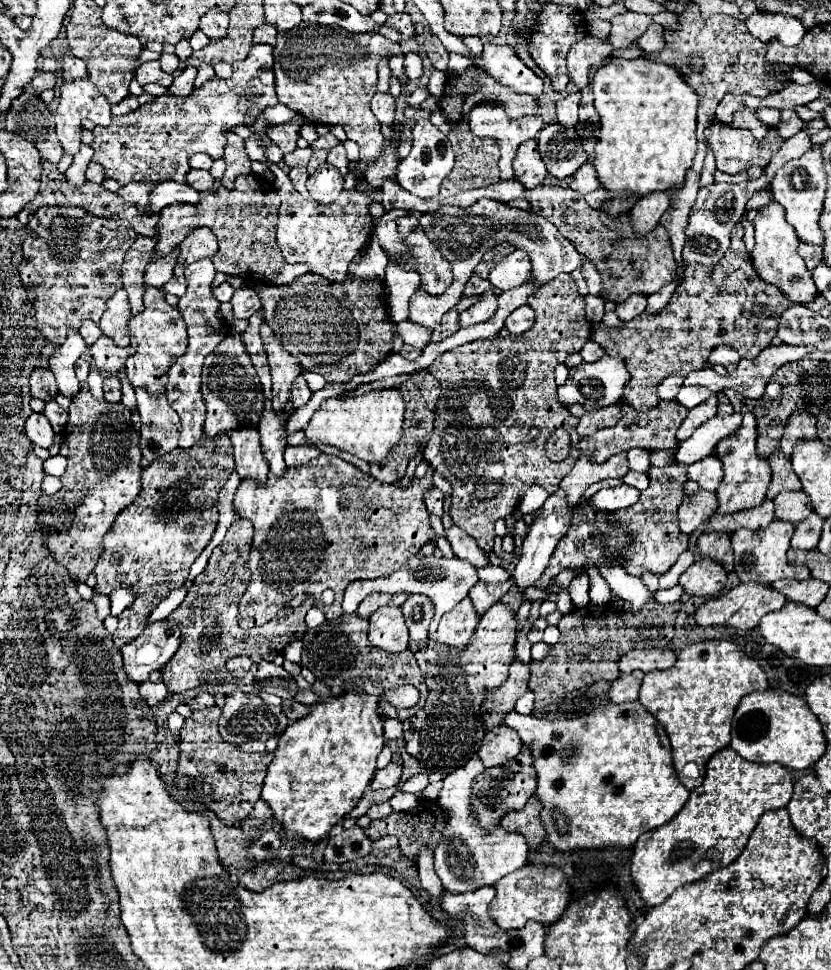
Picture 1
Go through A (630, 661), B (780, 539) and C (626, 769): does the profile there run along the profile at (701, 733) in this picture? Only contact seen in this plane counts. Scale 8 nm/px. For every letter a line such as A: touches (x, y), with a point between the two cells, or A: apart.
A: touches (664, 669)
B: apart
C: touches (669, 742)

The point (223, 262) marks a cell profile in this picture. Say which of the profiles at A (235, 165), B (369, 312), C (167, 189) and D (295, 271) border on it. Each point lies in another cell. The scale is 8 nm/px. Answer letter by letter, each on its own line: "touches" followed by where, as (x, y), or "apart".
A: touches (235, 179)
B: touches (265, 282)
C: touches (181, 202)
D: touches (280, 272)

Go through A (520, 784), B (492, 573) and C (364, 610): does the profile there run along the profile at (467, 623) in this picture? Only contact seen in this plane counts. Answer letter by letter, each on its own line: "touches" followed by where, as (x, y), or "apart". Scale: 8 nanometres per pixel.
A: apart
B: apart
C: apart

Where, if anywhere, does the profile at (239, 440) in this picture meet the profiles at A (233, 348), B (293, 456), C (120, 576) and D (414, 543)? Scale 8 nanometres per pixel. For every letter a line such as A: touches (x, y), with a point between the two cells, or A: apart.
A: touches (242, 429)
B: apart
C: touches (232, 451)
D: touches (256, 482)

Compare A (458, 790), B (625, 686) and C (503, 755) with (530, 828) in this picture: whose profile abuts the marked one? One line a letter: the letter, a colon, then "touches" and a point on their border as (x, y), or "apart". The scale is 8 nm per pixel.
A: touches (517, 834)
B: apart
C: apart

